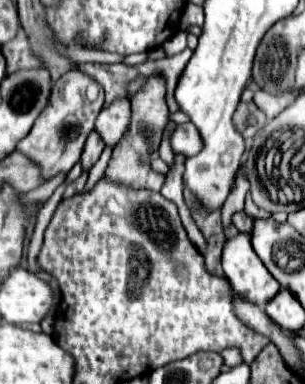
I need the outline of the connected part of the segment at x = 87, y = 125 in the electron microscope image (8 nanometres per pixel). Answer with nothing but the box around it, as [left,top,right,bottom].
[17,70,103,180]

